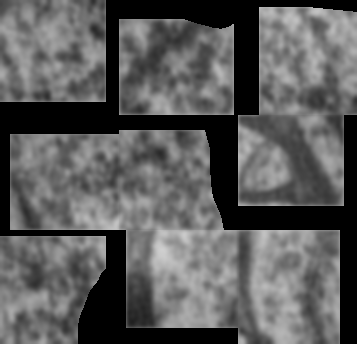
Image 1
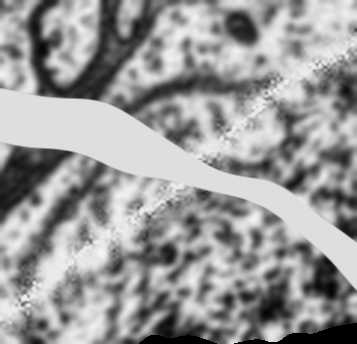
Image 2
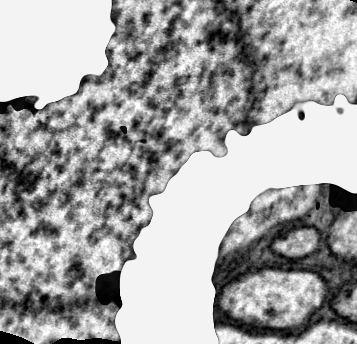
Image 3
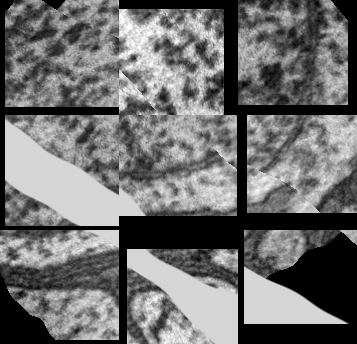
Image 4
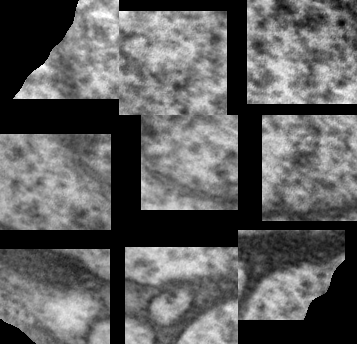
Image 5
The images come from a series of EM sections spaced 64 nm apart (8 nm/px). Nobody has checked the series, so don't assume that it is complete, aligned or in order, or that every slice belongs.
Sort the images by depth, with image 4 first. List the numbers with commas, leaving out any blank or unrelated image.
4, 1, 5, 2, 3

